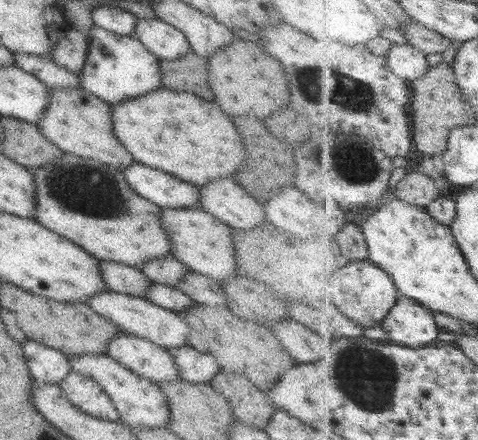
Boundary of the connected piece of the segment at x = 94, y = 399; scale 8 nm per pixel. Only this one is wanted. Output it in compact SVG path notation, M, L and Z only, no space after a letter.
M70 371L58 383L67 401L79 411L105 421L117 422L120 417L108 395L90 377Z

